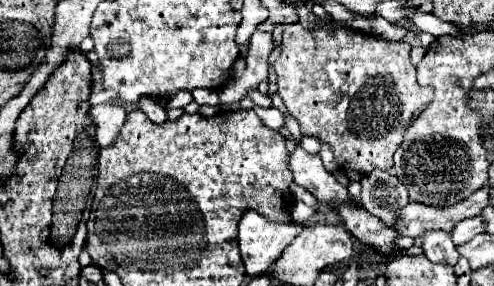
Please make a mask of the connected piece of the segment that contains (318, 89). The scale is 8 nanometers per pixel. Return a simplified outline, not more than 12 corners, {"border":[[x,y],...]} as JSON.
{"border":[[286,25],[274,73],[340,169],[392,167],[434,95],[406,41]]}

